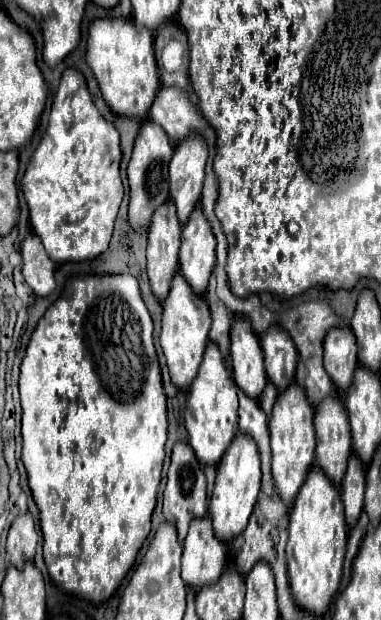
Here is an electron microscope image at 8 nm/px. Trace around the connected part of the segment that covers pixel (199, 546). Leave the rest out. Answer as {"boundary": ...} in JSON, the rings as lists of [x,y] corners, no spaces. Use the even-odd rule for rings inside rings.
{"boundary":[[[193,518],[189,524],[189,534],[183,542],[183,580],[199,590],[203,584],[215,582],[227,566],[227,546],[215,536],[213,524],[209,518]]]}

